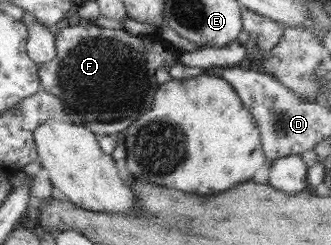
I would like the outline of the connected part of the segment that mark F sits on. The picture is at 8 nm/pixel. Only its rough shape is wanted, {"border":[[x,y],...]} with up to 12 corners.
{"border":[[84,21],[41,63],[67,120],[118,134],[181,53],[155,30]]}

